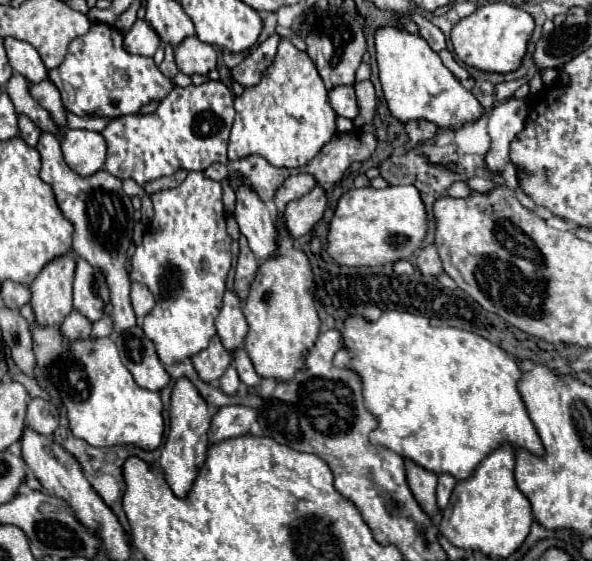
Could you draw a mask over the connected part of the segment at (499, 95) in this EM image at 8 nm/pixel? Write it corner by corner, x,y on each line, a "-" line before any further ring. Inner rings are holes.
527,77
517,79
517,81
509,81
509,83
499,83
499,85
495,85
495,91
493,91
495,101
505,101
505,99
513,97
513,93
515,93
523,83
527,83

